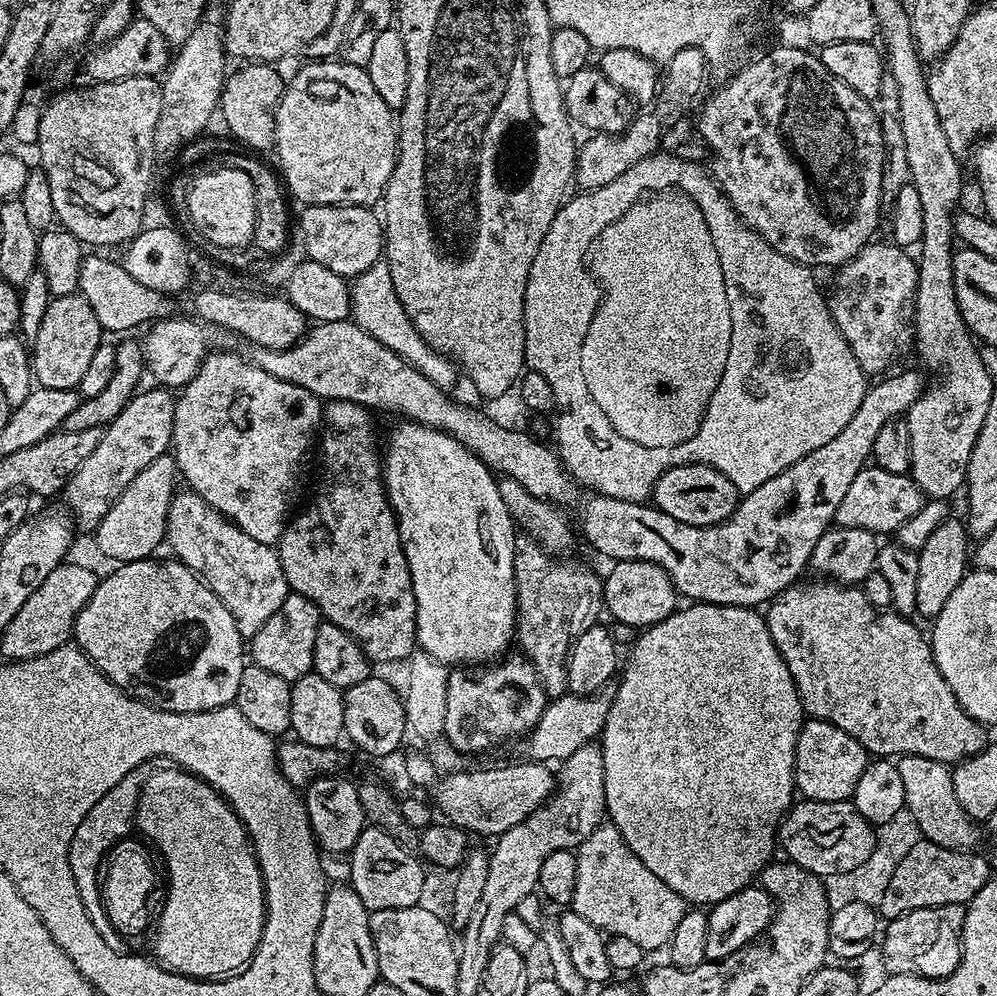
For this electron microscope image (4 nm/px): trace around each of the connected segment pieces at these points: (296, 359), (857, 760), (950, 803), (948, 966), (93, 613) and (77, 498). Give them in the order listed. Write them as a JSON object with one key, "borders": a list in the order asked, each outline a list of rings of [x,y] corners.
{"borders":[[[[351,319],[317,323],[305,331],[299,342],[286,350],[256,348],[253,353],[250,356],[252,363],[266,370],[266,374],[274,374],[274,378],[282,378],[282,382],[302,386],[302,390],[310,390],[310,394],[319,396],[321,401],[345,400],[361,404],[369,410],[386,408],[390,412],[401,412],[401,417],[416,424],[425,424],[428,428],[450,434],[493,473],[514,478],[534,499],[557,506],[572,504],[576,500],[578,485],[564,469],[555,447],[547,448],[540,441],[543,439],[527,431],[515,432],[480,412],[467,412],[458,401],[448,397],[451,395],[445,389],[434,386],[426,374],[394,354],[390,346],[382,346],[378,338],[366,334],[366,330],[359,328]]],[[[805,719],[796,747],[795,791],[805,800],[851,800],[858,786],[858,778],[862,778],[862,770],[866,770],[869,762],[868,751],[862,746],[862,742],[850,738],[846,730],[838,730],[838,726],[825,720]]],[[[902,756],[895,761],[898,775],[902,778],[902,787],[906,790],[904,806],[907,815],[912,815],[919,835],[938,846],[972,850],[977,847],[980,832],[977,821],[972,820],[962,810],[961,803],[954,794],[952,768],[942,762],[927,760],[921,756]]],[[[963,904],[934,906],[910,910],[910,914],[887,921],[879,941],[880,956],[884,959],[883,971],[889,976],[925,976],[931,980],[942,980],[951,974],[960,961],[965,911]]],[[[175,558],[156,559],[130,560],[121,563],[105,580],[103,577],[97,583],[90,602],[86,602],[86,606],[82,606],[76,619],[74,629],[76,647],[81,648],[90,657],[94,666],[98,666],[100,673],[106,678],[110,678],[110,682],[114,682],[114,686],[118,686],[126,695],[141,700],[143,704],[149,704],[167,712],[209,712],[218,706],[233,703],[238,694],[238,682],[242,679],[242,670],[246,663],[245,637],[238,634],[238,626],[234,626],[234,618],[230,614],[230,610],[226,610],[226,606],[222,606],[219,598],[208,589],[208,585],[196,573],[191,572],[186,565]]],[[[163,386],[145,387],[137,391],[132,401],[104,428],[102,442],[90,453],[90,458],[78,466],[78,470],[68,479],[62,499],[65,500],[75,527],[88,534],[95,533],[96,527],[106,518],[110,506],[118,502],[122,490],[172,447],[174,412],[176,402],[173,393]]]]}

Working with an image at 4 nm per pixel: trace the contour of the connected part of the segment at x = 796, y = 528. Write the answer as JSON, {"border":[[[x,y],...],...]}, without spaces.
{"border":[[[895,372],[877,379],[869,387],[858,410],[854,410],[854,418],[846,422],[846,427],[835,438],[830,438],[830,442],[818,446],[818,450],[810,450],[806,458],[798,458],[794,466],[786,466],[782,474],[774,474],[770,482],[762,482],[758,490],[747,493],[736,505],[730,518],[726,518],[721,524],[686,526],[686,522],[670,518],[670,514],[651,503],[635,504],[592,494],[580,508],[579,535],[581,532],[588,539],[588,544],[594,551],[609,556],[609,561],[654,562],[654,566],[660,566],[666,572],[677,593],[681,597],[689,596],[689,601],[701,604],[729,604],[735,608],[753,610],[767,605],[790,585],[797,583],[803,577],[800,575],[803,574],[804,567],[807,569],[811,565],[814,546],[818,546],[818,538],[822,538],[822,534],[833,527],[838,505],[846,495],[850,482],[854,482],[854,478],[858,478],[858,474],[871,461],[878,430],[882,430],[886,422],[903,417],[908,408],[914,406],[916,399],[924,393],[926,380],[918,373]]]}

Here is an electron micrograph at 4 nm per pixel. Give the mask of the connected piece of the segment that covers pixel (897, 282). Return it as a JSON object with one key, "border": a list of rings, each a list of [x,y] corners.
{"border":[[[869,242],[866,247],[856,253],[853,260],[847,260],[835,269],[836,277],[832,280],[832,293],[829,291],[826,296],[830,314],[838,330],[842,330],[842,338],[846,338],[850,350],[854,350],[854,358],[858,358],[858,366],[868,378],[876,378],[887,373],[893,367],[892,360],[898,359],[903,354],[907,344],[909,347],[910,309],[914,304],[918,271],[917,261],[913,257],[911,260],[905,249],[891,242],[876,243]]]}

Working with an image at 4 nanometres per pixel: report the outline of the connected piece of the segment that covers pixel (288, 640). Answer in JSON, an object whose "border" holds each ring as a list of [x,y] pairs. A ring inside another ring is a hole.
{"border":[[[289,591],[286,602],[278,606],[278,610],[258,630],[258,634],[250,637],[251,663],[262,666],[262,670],[270,670],[270,674],[278,674],[278,678],[294,681],[312,671],[314,658],[314,637],[318,634],[318,626],[322,617],[318,606],[310,598]]]}

